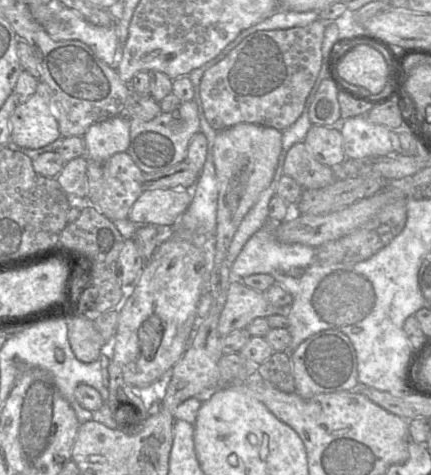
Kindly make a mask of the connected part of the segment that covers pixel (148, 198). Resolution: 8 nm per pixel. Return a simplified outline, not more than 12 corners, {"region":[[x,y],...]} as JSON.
{"region":[[186,189],[143,190],[128,219],[173,229],[191,201]]}

